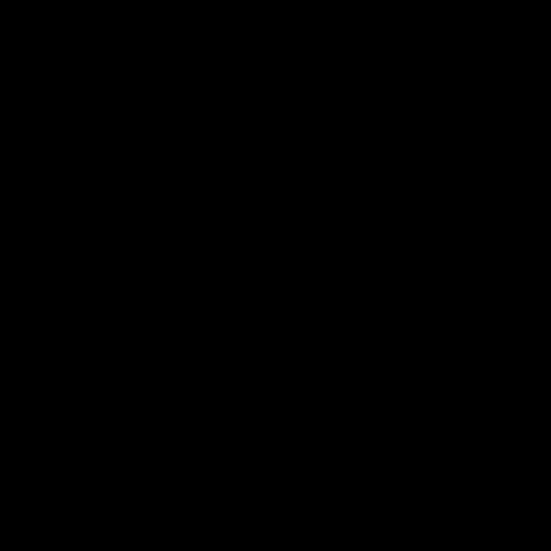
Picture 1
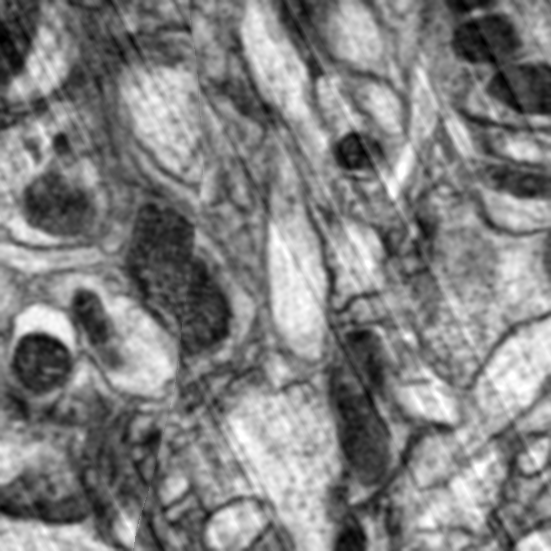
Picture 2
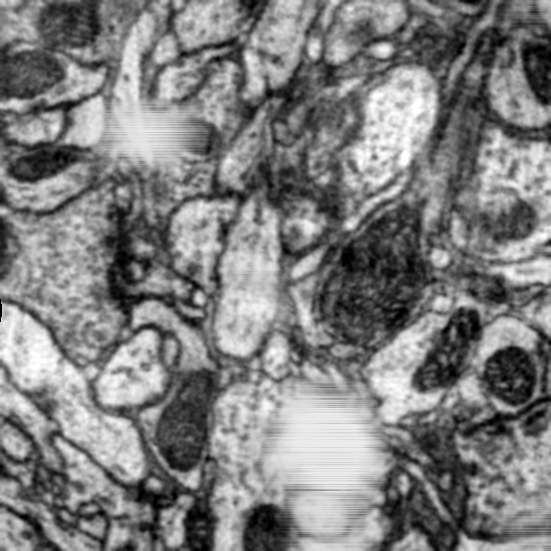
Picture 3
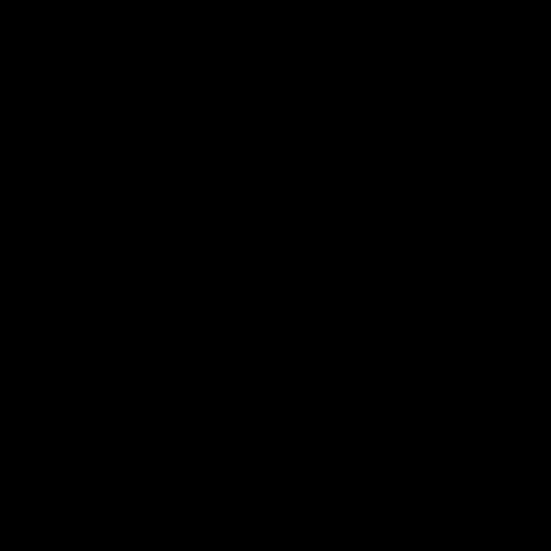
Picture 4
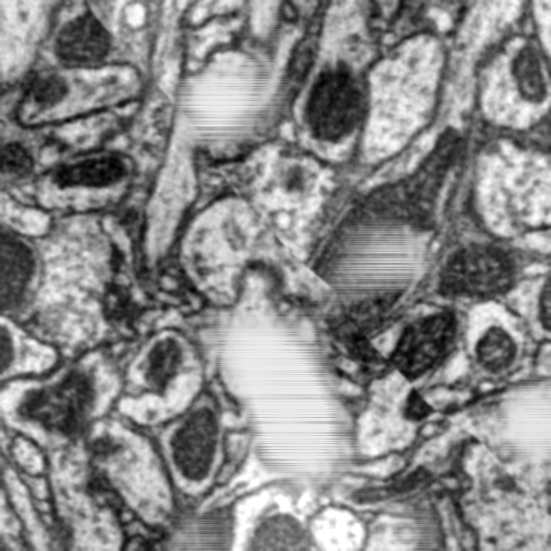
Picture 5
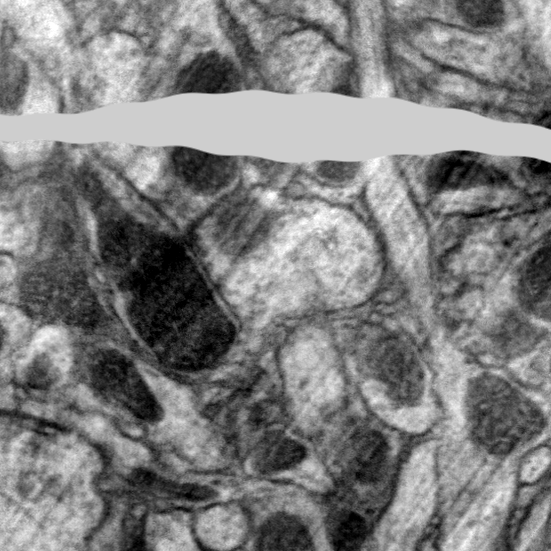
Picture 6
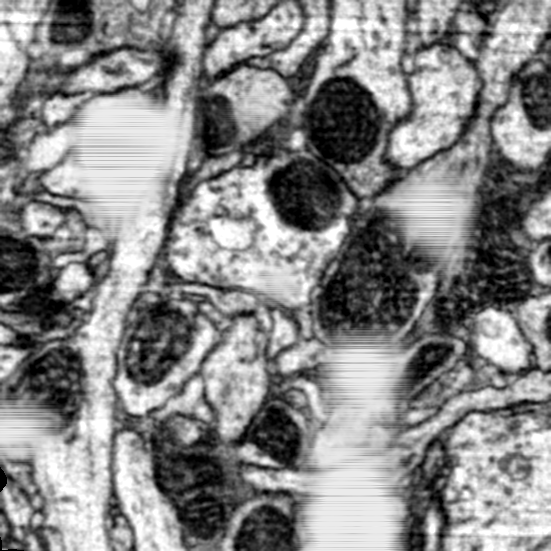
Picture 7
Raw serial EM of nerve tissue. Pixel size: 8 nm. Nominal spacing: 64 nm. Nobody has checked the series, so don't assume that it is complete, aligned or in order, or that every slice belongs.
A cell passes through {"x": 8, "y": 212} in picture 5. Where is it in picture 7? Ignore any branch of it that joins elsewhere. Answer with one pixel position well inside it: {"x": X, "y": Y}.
{"x": 37, "y": 218}

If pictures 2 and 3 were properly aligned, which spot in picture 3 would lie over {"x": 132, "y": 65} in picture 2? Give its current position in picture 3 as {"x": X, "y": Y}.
{"x": 419, "y": 80}

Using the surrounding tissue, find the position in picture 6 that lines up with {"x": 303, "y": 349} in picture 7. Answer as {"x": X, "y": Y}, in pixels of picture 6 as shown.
{"x": 246, "y": 371}

